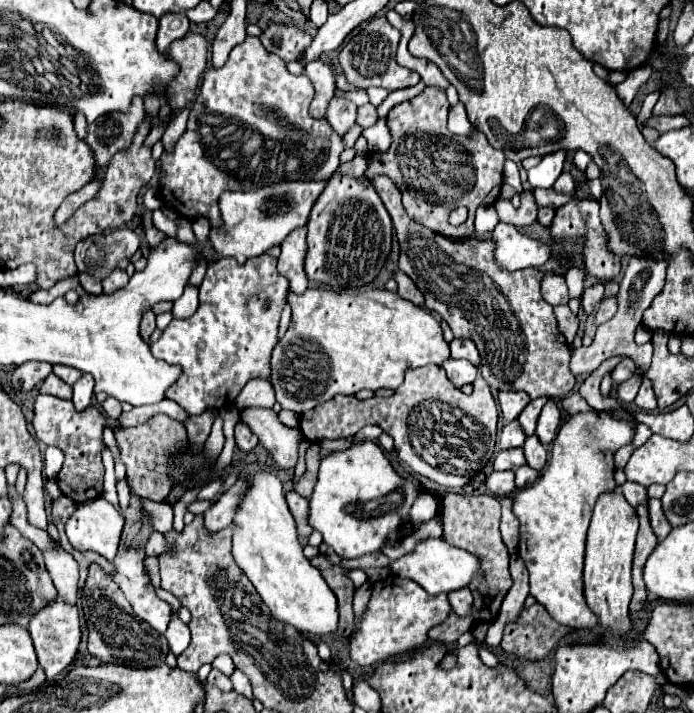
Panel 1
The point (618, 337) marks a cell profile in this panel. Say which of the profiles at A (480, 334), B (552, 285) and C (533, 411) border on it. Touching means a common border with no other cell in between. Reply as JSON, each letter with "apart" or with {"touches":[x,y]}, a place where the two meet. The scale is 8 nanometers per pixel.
{"A":{"touches":[568,364]},"B":"apart","C":"apart"}

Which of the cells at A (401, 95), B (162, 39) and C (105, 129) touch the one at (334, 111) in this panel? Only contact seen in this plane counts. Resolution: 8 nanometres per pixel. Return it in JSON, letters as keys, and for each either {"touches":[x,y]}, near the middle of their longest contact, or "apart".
{"A":"apart","B":"apart","C":"apart"}

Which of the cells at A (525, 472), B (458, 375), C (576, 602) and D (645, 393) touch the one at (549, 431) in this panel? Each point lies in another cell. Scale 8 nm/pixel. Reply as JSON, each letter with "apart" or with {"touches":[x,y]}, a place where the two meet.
{"A":"apart","B":"apart","C":{"touches":[555,434]},"D":"apart"}

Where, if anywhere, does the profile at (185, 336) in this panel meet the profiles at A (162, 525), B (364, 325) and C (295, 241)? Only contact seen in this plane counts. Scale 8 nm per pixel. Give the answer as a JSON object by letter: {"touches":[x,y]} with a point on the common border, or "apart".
{"A":"apart","B":{"touches":[270,357]},"C":{"touches":[283,275]}}

